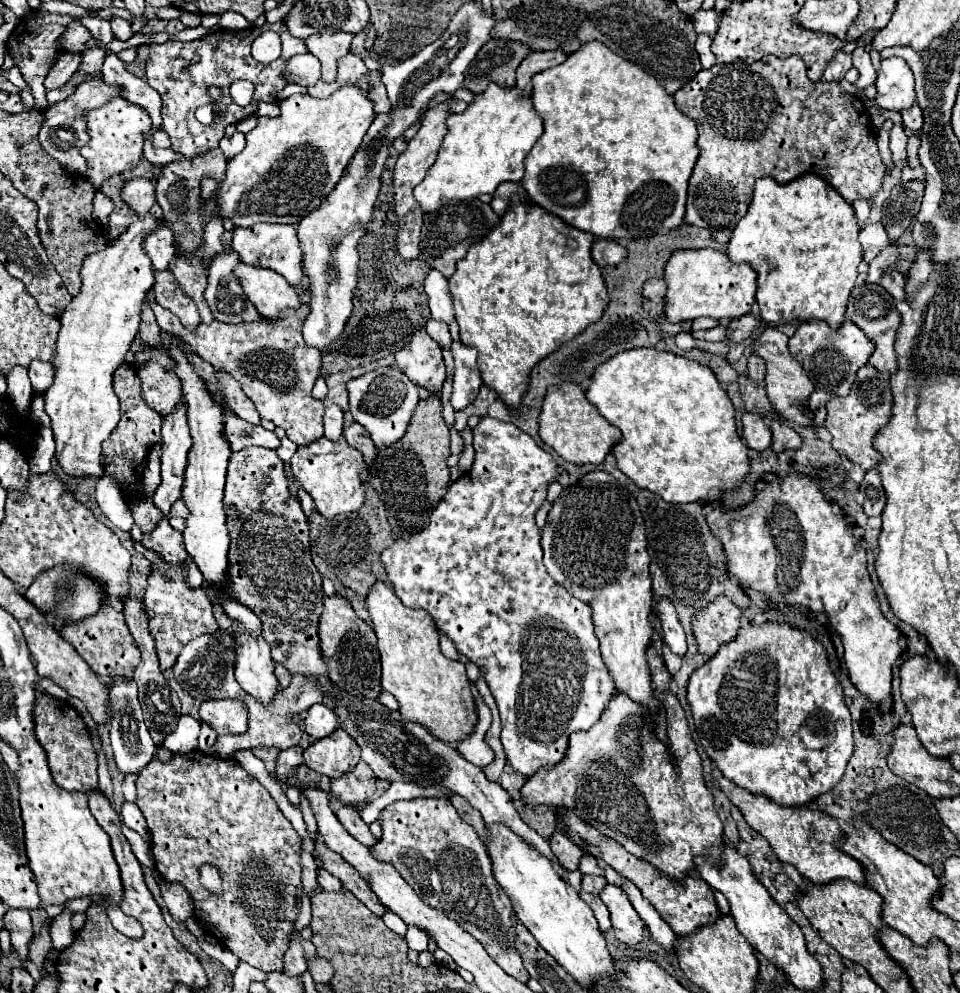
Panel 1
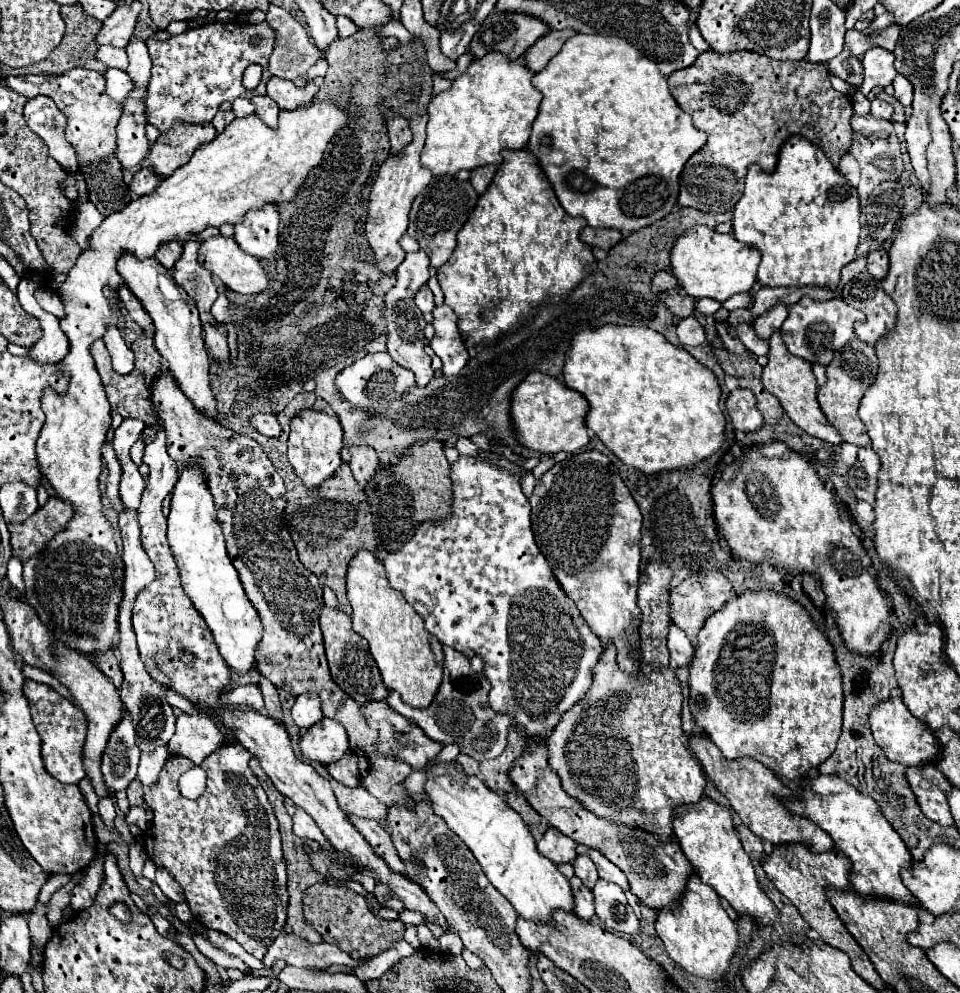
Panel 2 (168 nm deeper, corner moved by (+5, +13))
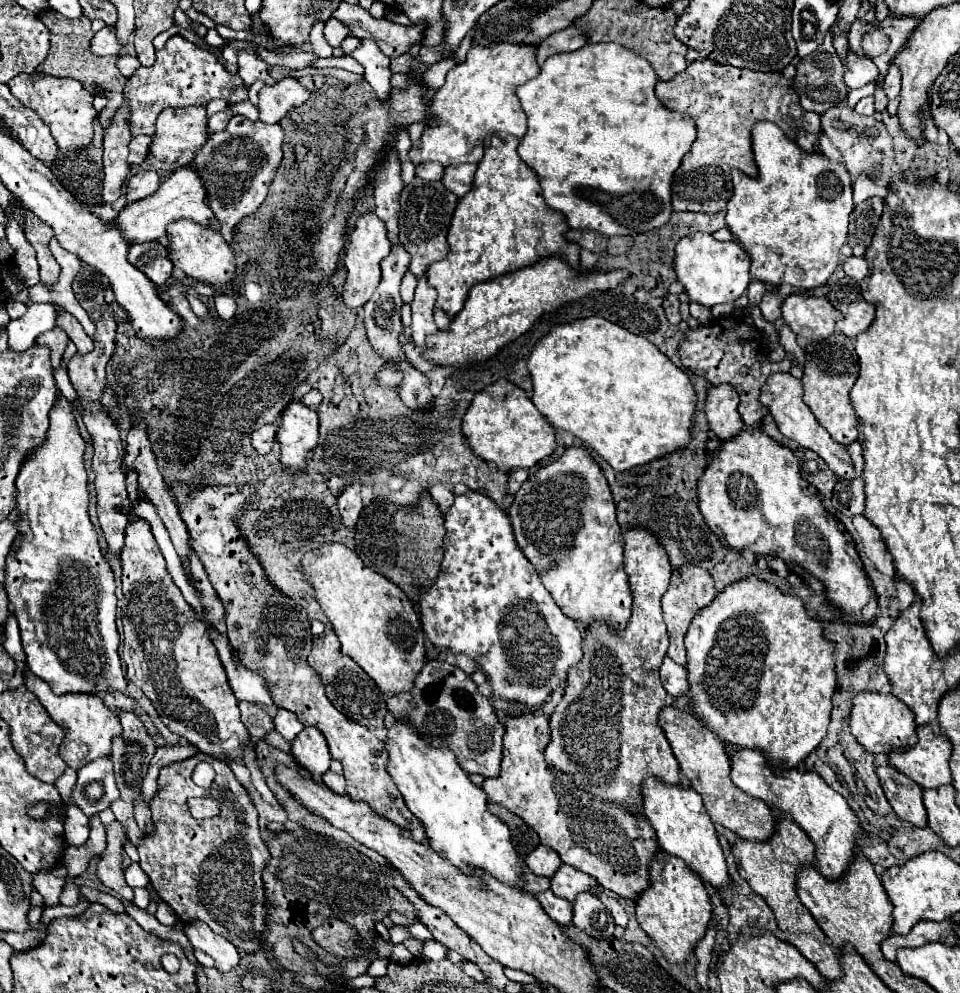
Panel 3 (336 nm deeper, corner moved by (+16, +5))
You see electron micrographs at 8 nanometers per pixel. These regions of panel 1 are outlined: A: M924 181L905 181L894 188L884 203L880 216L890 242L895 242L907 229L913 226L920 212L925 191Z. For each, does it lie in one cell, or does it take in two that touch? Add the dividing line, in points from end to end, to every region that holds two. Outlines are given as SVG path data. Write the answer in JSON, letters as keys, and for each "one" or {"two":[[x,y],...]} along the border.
{"A":"one"}

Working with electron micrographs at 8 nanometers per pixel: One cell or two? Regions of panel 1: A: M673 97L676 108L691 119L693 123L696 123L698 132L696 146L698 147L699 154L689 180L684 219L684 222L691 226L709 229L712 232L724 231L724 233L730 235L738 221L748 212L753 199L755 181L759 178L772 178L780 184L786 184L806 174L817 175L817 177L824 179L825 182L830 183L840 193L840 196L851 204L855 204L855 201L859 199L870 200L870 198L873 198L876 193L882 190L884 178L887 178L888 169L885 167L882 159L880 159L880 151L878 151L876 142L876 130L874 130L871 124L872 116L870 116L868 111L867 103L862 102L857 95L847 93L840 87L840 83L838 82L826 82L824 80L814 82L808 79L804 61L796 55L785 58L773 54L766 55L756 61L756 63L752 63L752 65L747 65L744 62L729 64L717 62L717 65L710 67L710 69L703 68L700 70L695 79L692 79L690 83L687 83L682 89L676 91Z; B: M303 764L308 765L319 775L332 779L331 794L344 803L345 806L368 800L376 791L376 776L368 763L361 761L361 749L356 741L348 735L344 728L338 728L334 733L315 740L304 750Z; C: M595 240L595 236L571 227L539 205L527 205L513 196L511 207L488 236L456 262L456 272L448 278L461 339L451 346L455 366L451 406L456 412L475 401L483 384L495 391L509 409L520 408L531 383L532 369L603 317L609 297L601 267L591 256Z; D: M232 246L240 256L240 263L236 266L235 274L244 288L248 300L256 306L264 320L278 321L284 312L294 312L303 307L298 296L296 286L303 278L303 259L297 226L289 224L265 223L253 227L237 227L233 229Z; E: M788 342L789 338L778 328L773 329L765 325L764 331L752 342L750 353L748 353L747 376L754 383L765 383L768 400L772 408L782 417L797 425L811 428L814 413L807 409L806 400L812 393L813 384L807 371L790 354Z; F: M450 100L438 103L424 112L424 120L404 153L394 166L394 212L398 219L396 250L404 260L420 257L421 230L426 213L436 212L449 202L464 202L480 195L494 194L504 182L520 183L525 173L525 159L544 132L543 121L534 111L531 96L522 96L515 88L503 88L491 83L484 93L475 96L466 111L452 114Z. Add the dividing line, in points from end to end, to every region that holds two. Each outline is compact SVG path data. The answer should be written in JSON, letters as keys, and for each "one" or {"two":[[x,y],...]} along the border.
{"A":"one","B":{"two":[[360,760],[352,770],[332,780]]},"C":{"two":[[460,342],[464,342],[475,350],[477,368],[483,383]]},"D":{"two":[[240,262],[271,268],[295,288]]},"E":{"two":[[750,353],[759,356],[763,360],[765,366],[764,381]]},"F":{"two":[[453,114],[446,120],[447,133],[441,141],[434,161],[412,192],[424,214]]}}

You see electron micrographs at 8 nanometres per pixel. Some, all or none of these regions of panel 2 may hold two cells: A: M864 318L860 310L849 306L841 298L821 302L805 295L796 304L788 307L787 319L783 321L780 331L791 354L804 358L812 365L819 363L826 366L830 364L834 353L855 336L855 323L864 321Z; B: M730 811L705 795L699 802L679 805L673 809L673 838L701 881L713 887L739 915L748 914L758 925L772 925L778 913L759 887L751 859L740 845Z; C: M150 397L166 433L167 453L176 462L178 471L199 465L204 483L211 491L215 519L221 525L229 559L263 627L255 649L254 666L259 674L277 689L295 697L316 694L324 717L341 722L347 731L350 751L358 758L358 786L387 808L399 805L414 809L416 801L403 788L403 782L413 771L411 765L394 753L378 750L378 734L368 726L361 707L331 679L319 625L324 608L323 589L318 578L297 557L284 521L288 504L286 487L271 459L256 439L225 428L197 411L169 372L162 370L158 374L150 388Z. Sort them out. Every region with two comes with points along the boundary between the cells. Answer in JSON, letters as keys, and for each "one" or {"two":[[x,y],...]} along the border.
{"A":"one","B":"one","C":"one"}

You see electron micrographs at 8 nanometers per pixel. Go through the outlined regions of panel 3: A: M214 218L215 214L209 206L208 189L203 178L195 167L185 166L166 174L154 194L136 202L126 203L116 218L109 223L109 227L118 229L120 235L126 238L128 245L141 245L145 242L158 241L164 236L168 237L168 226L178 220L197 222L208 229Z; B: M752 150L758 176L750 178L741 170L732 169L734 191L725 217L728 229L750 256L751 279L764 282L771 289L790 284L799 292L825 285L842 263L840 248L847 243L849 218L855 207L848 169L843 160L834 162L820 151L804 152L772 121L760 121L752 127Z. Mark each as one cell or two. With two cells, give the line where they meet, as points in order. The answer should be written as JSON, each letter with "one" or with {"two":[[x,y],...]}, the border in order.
{"A":"one","B":"one"}

